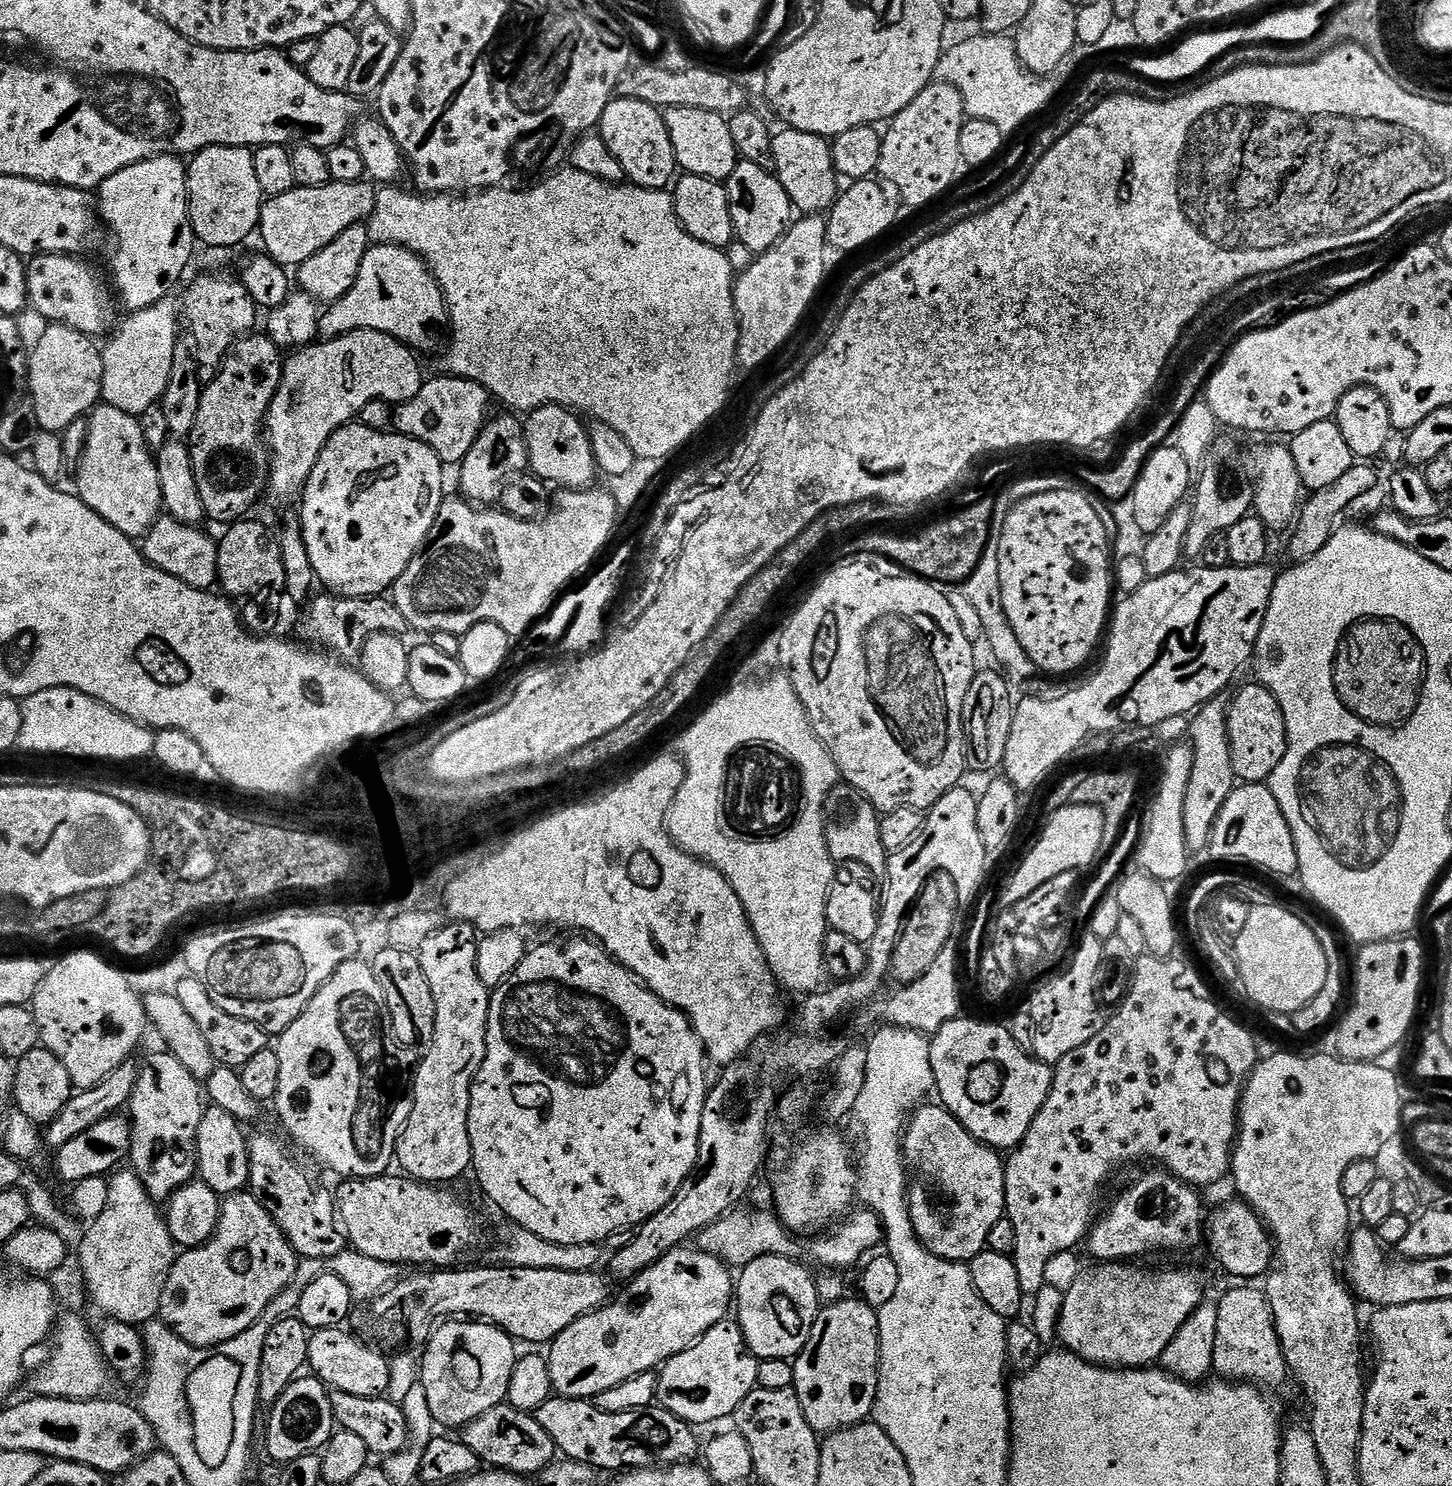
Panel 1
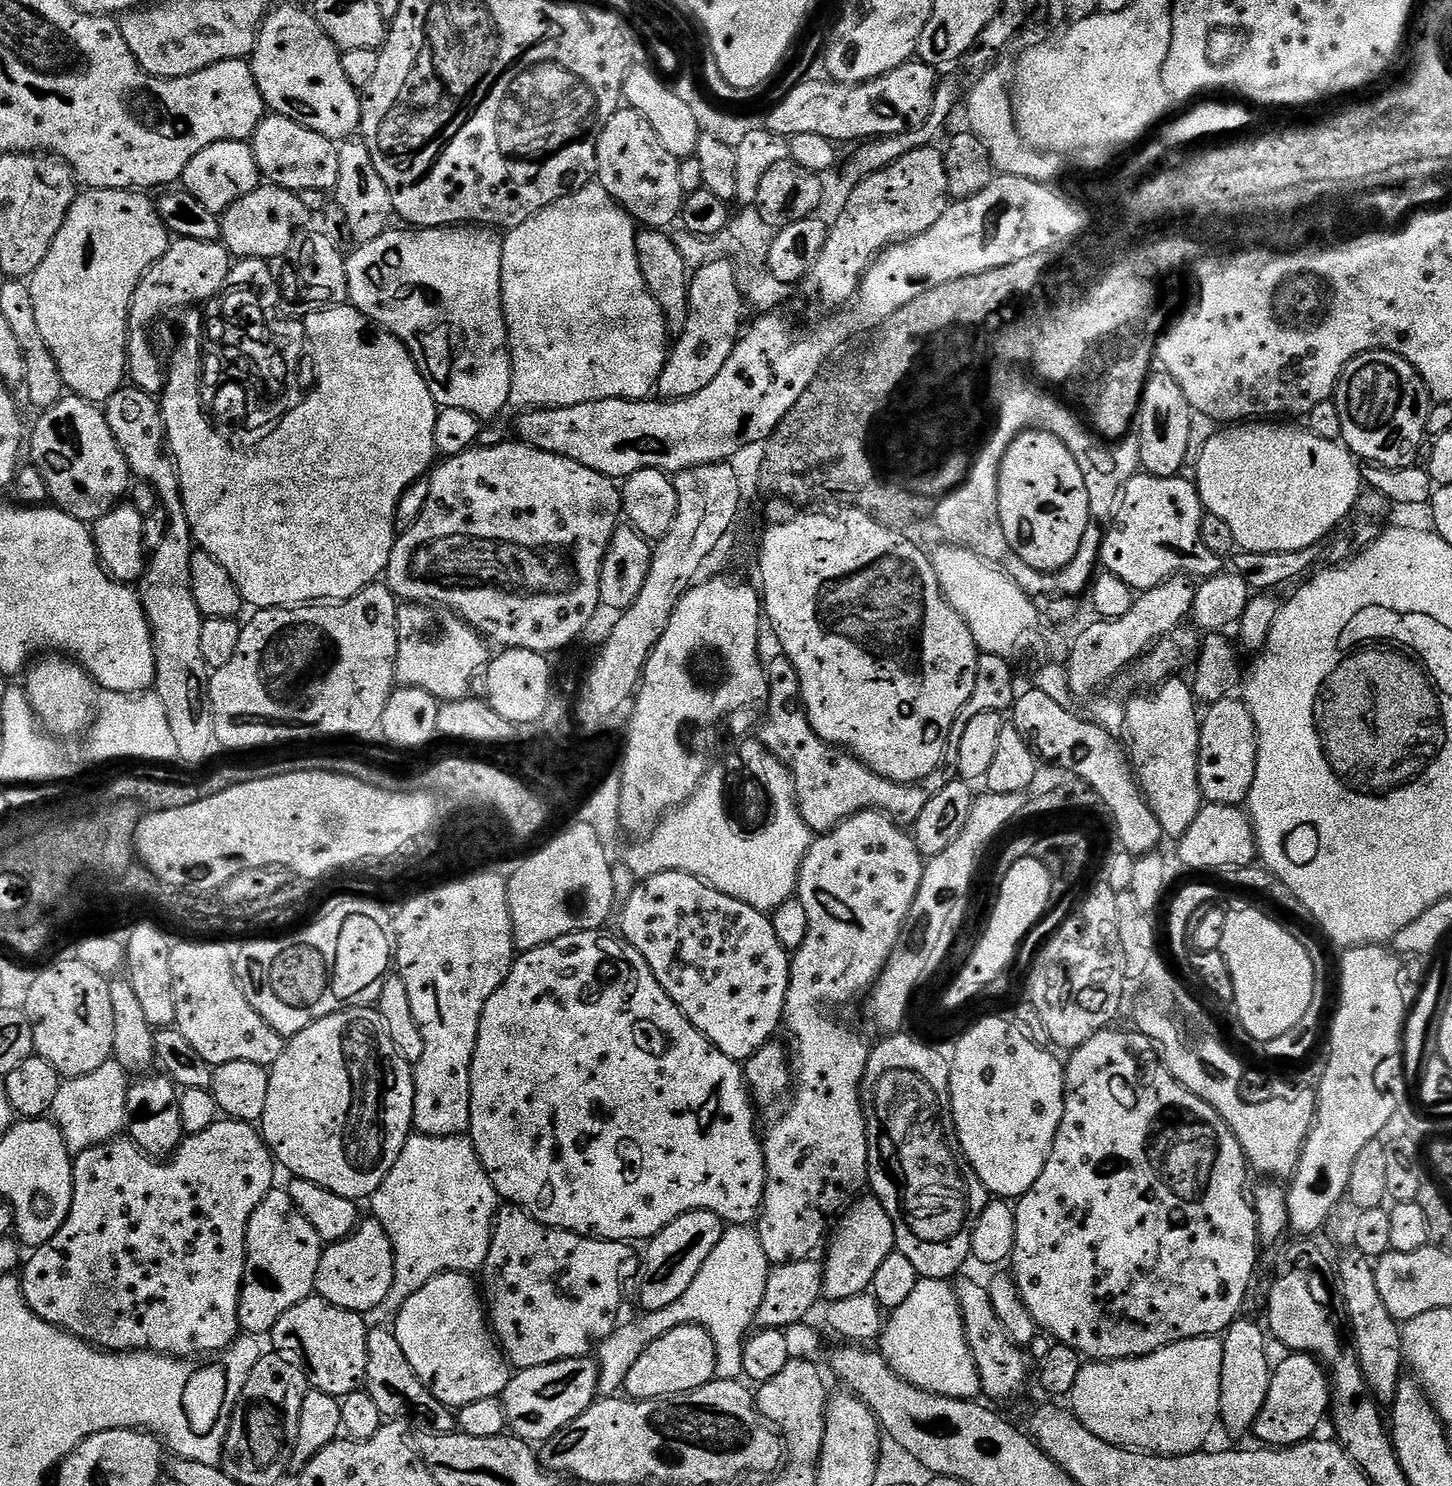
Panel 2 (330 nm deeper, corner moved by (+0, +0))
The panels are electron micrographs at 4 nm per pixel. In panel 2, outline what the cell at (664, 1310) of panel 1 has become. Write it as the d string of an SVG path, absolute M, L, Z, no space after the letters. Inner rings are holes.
M588 1356L519 1369L509 1379L502 1397L504 1413L508 1419L507 1431L529 1442L548 1440L558 1434L560 1428L574 1422L574 1418L581 1416L594 1403L599 1386L600 1370L597 1361Z

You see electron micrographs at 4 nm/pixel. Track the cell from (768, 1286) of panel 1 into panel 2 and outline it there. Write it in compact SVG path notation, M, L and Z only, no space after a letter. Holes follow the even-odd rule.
M862 1196L854 1200L837 1221L827 1245L828 1254L823 1263L823 1297L833 1302L863 1295L871 1287L879 1266L895 1251L895 1244L893 1222L876 1197Z

